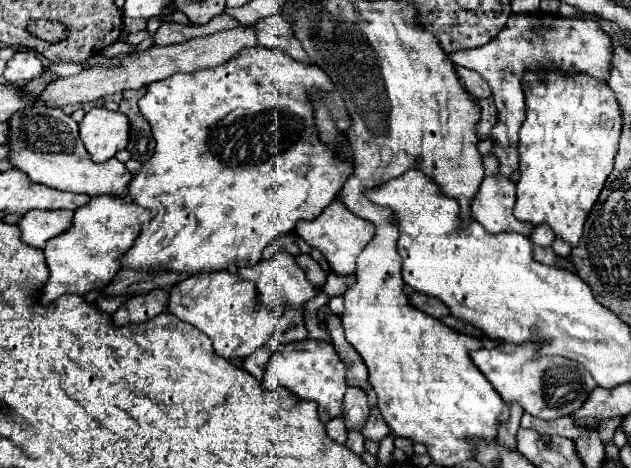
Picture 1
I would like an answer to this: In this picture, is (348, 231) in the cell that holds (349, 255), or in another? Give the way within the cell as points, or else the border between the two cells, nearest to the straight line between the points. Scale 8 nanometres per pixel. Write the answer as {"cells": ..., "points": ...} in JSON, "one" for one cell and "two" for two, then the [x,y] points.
{"cells":"one","points":[[350,243]]}

